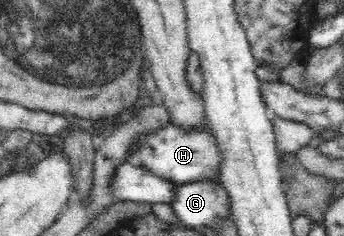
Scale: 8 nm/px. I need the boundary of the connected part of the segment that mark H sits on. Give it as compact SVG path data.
M169 123L165 128L140 139L141 167L155 176L166 178L176 185L196 183L213 175L221 168L222 152L209 128L185 130Z

